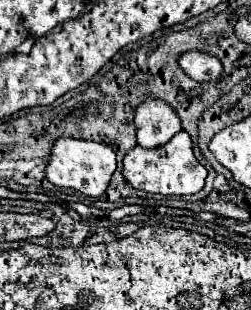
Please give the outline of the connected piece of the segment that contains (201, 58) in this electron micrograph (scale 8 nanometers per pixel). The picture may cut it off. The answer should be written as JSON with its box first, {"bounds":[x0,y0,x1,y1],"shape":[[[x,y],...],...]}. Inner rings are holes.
{"bounds":[180,50,224,82],"shape":[[[198,50],[182,54],[180,66],[196,82],[218,82],[224,72],[224,66],[216,56],[210,56]]]}

